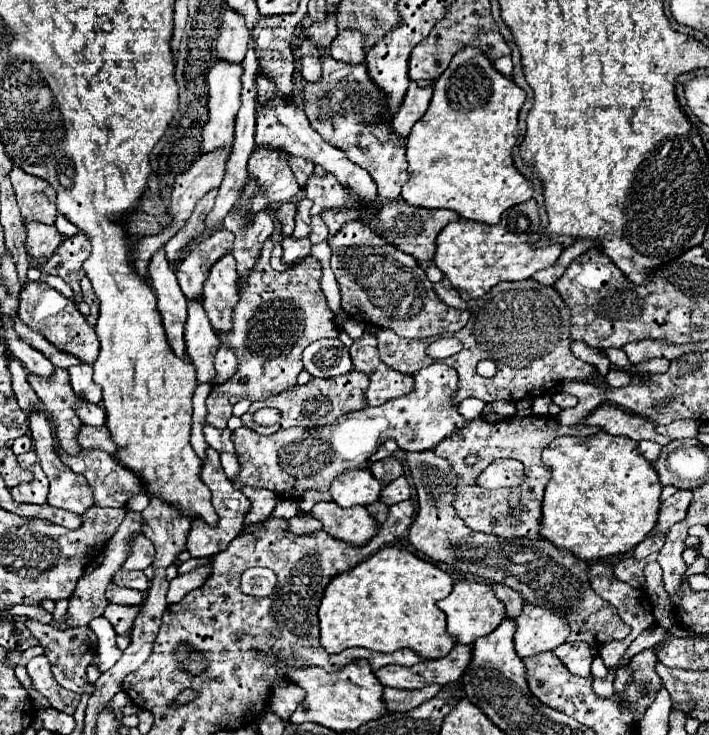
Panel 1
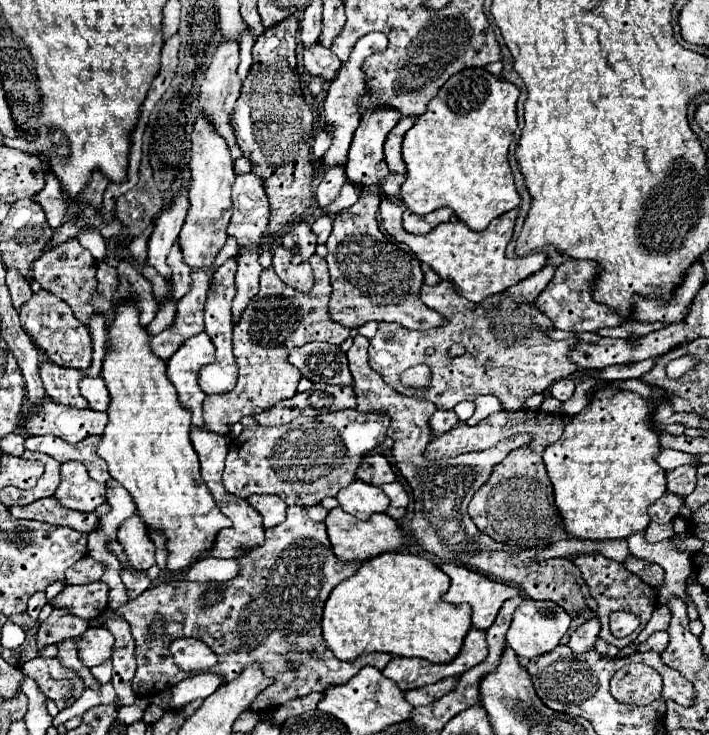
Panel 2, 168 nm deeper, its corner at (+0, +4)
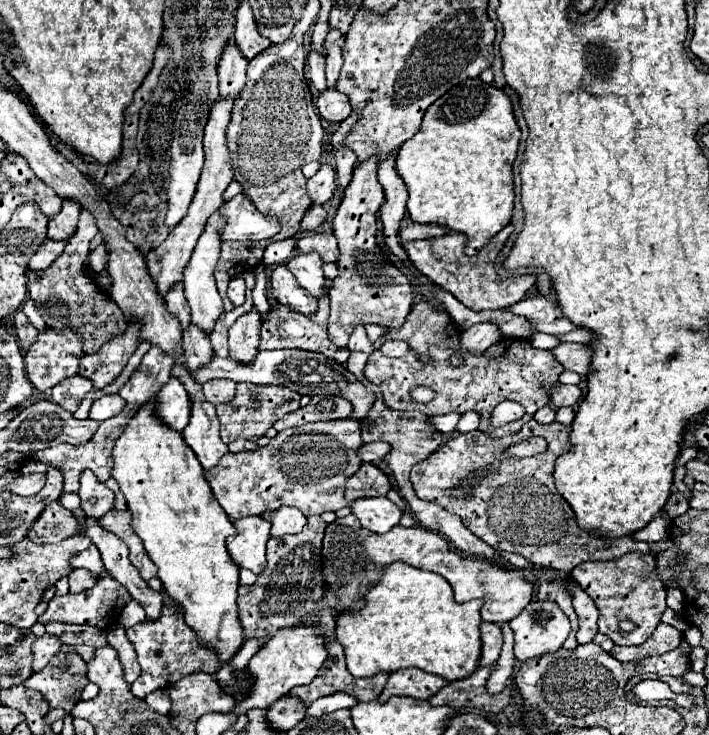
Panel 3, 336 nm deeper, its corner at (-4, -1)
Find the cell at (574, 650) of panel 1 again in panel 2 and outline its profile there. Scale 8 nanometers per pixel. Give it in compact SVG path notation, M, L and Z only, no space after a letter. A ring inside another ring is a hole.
M592 617L592 621L586 621L570 635L568 647L572 647L574 653L584 653L594 647L598 633L600 633L600 621L598 621L598 617Z

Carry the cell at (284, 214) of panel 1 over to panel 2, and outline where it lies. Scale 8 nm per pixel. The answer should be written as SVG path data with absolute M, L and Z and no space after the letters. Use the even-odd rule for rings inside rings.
M306 6L278 23L272 29L266 29L252 49L254 65L250 67L248 77L244 79L242 93L232 109L232 129L242 149L242 155L250 161L252 173L264 173L264 191L270 203L270 218L264 236L280 233L286 225L300 221L304 211L314 201L312 175L314 167L310 163L310 147L314 137L314 115L310 105L304 99L298 71L296 71L296 33L299 31L299 12ZM280 149L288 153L288 161L272 165L268 153Z

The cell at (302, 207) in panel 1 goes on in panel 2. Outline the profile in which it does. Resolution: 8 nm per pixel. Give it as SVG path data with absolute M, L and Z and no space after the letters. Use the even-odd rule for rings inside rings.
M306 221L296 223L296 227L282 239L282 245L286 249L298 249L296 257L292 257L292 263L304 263L308 257L316 251L316 235L312 235L310 225Z

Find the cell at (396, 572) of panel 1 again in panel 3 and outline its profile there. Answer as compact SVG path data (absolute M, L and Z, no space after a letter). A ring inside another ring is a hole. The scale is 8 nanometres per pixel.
M404 562L388 564L380 580L364 594L364 608L344 610L336 616L336 640L344 646L346 664L352 676L372 676L380 670L394 672L400 668L420 668L446 680L460 680L478 668L480 658L480 602L456 604L448 580L438 574L418 570Z

